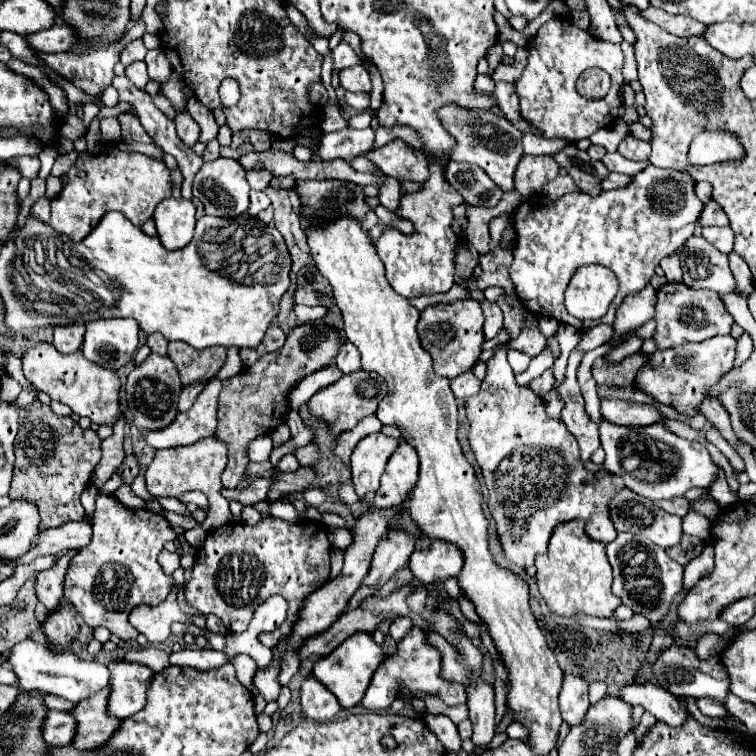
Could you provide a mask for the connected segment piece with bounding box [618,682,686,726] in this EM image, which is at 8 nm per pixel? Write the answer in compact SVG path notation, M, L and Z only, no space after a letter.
M652 682L624 684L620 686L618 698L630 706L642 706L668 726L680 726L686 720L686 712L680 704L680 698Z

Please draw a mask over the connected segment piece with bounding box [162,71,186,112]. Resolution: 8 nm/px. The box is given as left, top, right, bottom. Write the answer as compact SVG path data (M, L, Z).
M174 71L170 76L170 82L162 86L162 94L172 102L176 112L186 112L186 98L182 94L182 80L176 76Z

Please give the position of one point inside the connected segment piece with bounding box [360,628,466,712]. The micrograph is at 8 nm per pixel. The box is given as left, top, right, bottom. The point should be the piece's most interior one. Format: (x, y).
(416, 664)

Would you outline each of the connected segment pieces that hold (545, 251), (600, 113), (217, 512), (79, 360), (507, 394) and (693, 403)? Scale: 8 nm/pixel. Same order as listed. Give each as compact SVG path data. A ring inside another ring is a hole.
M648 166L640 174L634 176L632 184L622 190L610 190L602 192L600 196L592 198L582 192L564 194L558 200L550 200L544 194L532 196L528 200L522 200L522 204L514 210L514 230L516 230L516 246L514 246L514 260L510 266L510 278L516 286L516 294L524 308L538 316L554 316L562 324L570 324L576 330L588 330L596 324L614 324L614 312L620 306L620 302L628 294L640 292L650 278L654 276L654 268L658 262L676 250L684 246L684 242L694 234L696 220L702 212L702 202L694 194L694 180L690 176L684 176L684 172L678 170L664 170L656 166ZM596 262L600 266L612 268L612 272L618 278L618 296L612 300L608 312L600 320L578 320L568 314L564 308L564 290L572 278L572 274L582 266Z
M548 20L538 28L538 34L528 42L528 66L522 78L516 82L516 94L520 98L520 114L524 120L542 130L544 138L568 138L578 142L592 136L596 130L612 124L622 116L620 88L624 54L620 44L594 38L588 30L580 30L566 20ZM586 68L602 68L612 76L612 88L602 100L588 100L576 92L576 80Z
M216 436L198 440L196 444L188 444L184 448L166 448L166 450L156 450L152 464L146 468L146 488L152 496L160 498L160 496L178 496L190 490L200 490L206 494L208 498L209 511L204 520L202 527L210 532L228 524L228 520L232 520L232 512L228 506L228 500L222 498L220 488L220 476L224 472L224 464L226 464L226 448L224 444L220 444L220 440L216 440Z
M42 342L26 352L22 358L24 362L24 376L42 392L46 392L52 400L64 402L70 410L78 416L90 418L94 424L114 426L120 412L120 378L116 372L108 372L108 368L100 368L90 360L84 360L84 354L78 350L74 354L60 354L52 344Z
M496 350L494 356L486 362L488 374L476 396L466 400L466 416L470 422L468 444L470 450L482 468L484 484L488 488L488 510L496 520L496 534L502 544L504 556L520 566L528 568L534 564L534 556L548 550L548 540L558 522L572 518L586 520L586 534L604 544L616 538L608 514L608 500L624 488L624 482L618 474L606 474L598 478L594 472L588 472L580 460L576 438L568 432L562 420L550 420L544 412L544 400L536 396L530 388L518 386L514 382L514 372L507 360L506 350Z
M714 336L700 344L684 344L668 350L650 354L650 362L638 370L636 384L638 390L650 394L654 400L674 406L686 416L696 416L698 404L706 398L704 390L720 380L730 368L734 368L736 358L736 340L732 336Z

